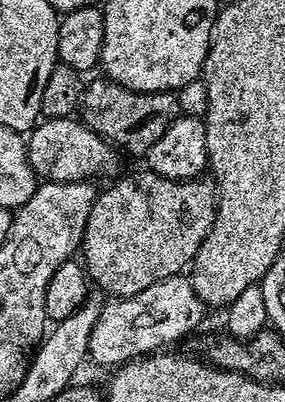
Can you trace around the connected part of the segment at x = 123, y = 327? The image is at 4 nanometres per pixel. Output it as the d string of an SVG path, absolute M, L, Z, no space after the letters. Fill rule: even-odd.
M185 276L159 280L135 296L119 298L110 303L110 306L108 303L102 309L91 332L89 345L89 358L108 368L116 368L135 358L172 347L169 345L187 337L207 313L207 307L195 292L192 281Z

